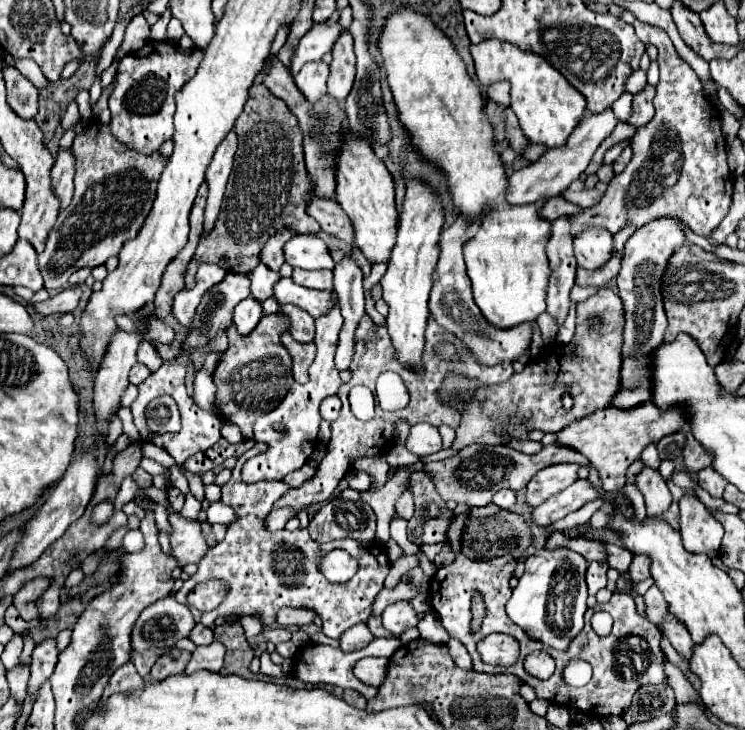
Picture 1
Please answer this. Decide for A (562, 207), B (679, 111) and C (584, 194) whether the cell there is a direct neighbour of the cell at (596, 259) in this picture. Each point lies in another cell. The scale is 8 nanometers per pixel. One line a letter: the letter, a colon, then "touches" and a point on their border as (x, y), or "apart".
A: apart
B: touches (595, 227)
C: apart

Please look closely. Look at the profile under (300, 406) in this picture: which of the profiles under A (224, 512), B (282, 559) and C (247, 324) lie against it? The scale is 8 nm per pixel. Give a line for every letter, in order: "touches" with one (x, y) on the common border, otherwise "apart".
A: apart
B: touches (257, 481)
C: apart

